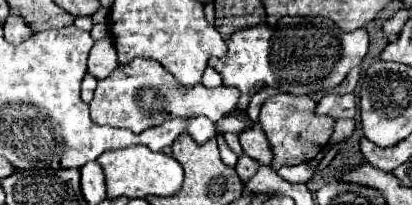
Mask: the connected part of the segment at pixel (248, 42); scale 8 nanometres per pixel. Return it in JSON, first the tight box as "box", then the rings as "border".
{"box":[209,16,369,112],"border":[[[287,16],[281,18],[275,26],[259,24],[237,30],[237,34],[227,40],[227,56],[211,58],[209,66],[221,74],[225,86],[239,88],[239,112],[245,112],[251,96],[265,86],[275,86],[295,96],[339,86],[345,76],[361,64],[367,54],[367,46],[369,36],[365,28],[355,32],[341,32],[341,28],[337,28],[327,18]]]}

